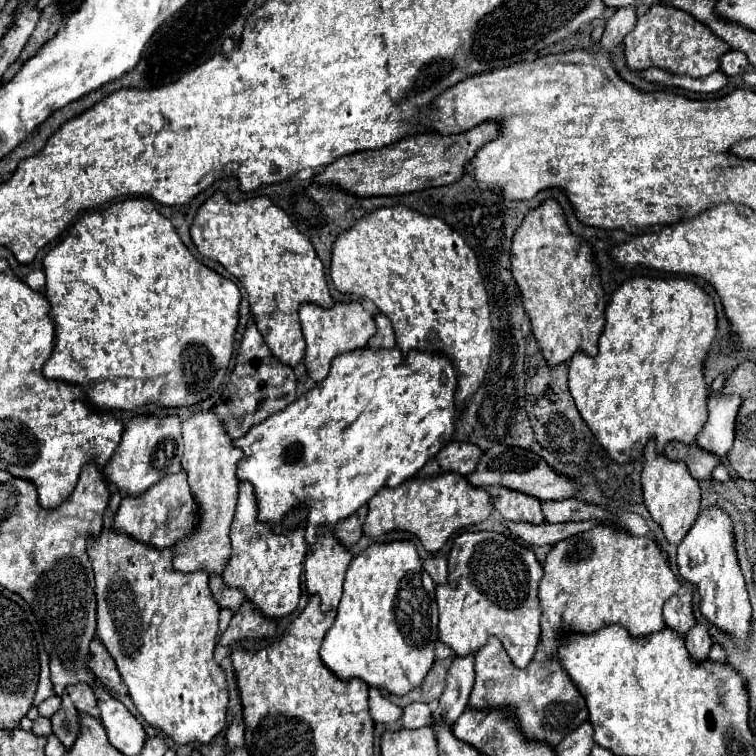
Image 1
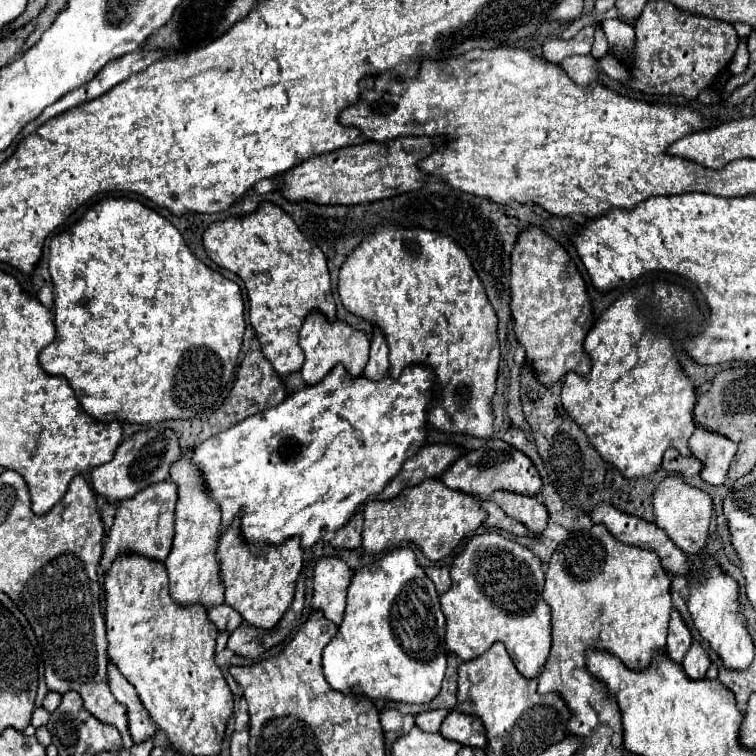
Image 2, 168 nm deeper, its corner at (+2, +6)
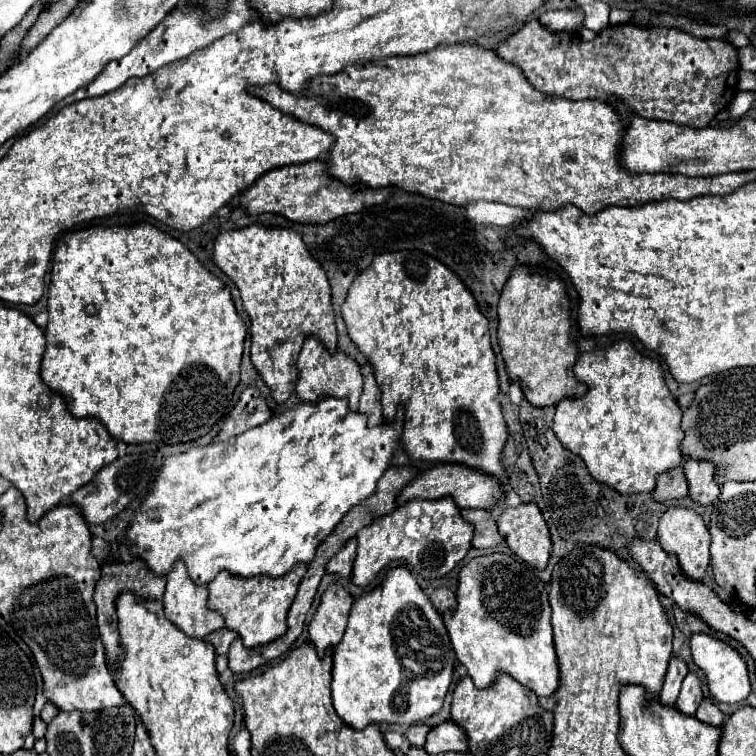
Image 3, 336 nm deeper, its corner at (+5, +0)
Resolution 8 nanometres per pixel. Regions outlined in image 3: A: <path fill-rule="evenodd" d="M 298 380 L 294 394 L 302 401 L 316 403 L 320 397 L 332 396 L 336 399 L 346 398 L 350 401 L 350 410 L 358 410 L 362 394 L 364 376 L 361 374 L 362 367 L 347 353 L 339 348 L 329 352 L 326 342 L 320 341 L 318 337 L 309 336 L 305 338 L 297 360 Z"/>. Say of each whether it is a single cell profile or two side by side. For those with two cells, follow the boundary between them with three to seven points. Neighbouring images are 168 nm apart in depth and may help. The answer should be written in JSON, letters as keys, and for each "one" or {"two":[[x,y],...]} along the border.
{"A":"one"}

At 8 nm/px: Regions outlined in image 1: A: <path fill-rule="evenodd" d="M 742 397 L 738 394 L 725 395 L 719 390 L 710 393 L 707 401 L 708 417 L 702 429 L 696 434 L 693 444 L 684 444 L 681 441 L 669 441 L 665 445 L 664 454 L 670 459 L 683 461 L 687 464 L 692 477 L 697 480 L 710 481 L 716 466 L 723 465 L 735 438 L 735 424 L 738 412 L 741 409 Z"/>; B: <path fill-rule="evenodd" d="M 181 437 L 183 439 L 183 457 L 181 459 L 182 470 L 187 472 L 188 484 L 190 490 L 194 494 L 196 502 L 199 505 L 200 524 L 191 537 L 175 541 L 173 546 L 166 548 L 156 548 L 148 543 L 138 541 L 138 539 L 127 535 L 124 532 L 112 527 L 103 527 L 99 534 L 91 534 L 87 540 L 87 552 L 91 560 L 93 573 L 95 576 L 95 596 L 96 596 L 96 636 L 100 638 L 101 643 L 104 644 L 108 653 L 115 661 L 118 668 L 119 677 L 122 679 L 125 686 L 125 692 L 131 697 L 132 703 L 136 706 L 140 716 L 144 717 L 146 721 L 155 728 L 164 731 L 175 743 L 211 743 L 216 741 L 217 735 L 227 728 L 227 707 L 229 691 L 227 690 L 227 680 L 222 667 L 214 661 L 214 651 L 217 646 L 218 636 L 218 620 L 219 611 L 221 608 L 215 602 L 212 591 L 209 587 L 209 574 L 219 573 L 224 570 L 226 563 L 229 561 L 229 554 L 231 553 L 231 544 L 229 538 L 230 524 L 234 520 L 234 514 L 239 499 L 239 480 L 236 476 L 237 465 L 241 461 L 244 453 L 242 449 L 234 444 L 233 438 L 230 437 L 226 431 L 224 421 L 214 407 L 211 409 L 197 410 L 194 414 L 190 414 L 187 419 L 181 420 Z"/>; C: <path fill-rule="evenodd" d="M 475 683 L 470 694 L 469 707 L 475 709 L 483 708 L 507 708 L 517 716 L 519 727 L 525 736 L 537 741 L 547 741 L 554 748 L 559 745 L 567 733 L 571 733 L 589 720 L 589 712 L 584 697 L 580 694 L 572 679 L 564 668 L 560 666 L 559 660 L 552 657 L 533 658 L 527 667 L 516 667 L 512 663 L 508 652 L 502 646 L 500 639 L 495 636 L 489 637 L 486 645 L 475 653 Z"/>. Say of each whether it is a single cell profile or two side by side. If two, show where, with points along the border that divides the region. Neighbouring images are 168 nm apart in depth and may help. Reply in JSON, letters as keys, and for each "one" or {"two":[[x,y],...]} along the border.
{"A":{"two":[[694,442],[709,452],[723,459]]},"B":{"two":[[173,546],[172,565],[176,570],[190,572],[205,569],[209,573]]},"C":"one"}

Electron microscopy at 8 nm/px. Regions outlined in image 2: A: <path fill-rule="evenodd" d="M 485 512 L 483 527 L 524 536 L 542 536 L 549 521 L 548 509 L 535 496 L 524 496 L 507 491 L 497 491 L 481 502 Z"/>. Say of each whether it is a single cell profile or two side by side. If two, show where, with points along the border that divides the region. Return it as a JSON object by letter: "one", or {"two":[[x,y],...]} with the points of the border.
{"A":{"two":[[491,497],[509,517],[519,522],[529,533]]}}

